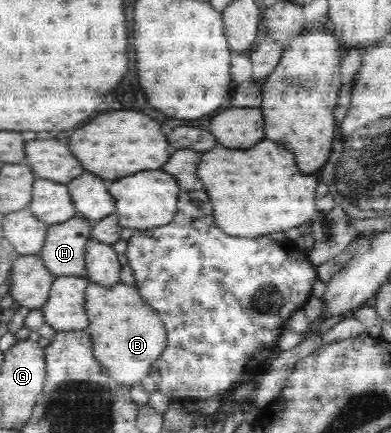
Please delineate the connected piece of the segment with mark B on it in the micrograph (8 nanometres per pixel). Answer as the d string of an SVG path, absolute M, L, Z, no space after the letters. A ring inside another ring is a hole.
M91 283L84 308L89 321L86 331L92 340L94 357L104 365L106 373L120 383L121 389L128 390L131 385L140 384L166 347L166 331L158 313L142 301L136 286L124 283L113 287Z

